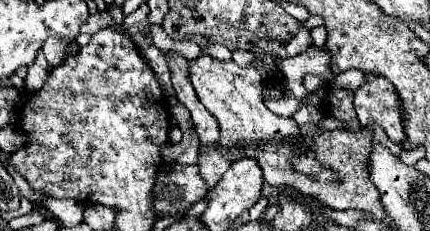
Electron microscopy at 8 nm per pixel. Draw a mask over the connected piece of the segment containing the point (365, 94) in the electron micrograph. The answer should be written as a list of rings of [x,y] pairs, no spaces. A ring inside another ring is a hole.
[[[367,75],[367,83],[355,91],[353,105],[361,127],[377,123],[393,143],[403,143],[407,139],[401,101],[395,87],[385,77]]]

